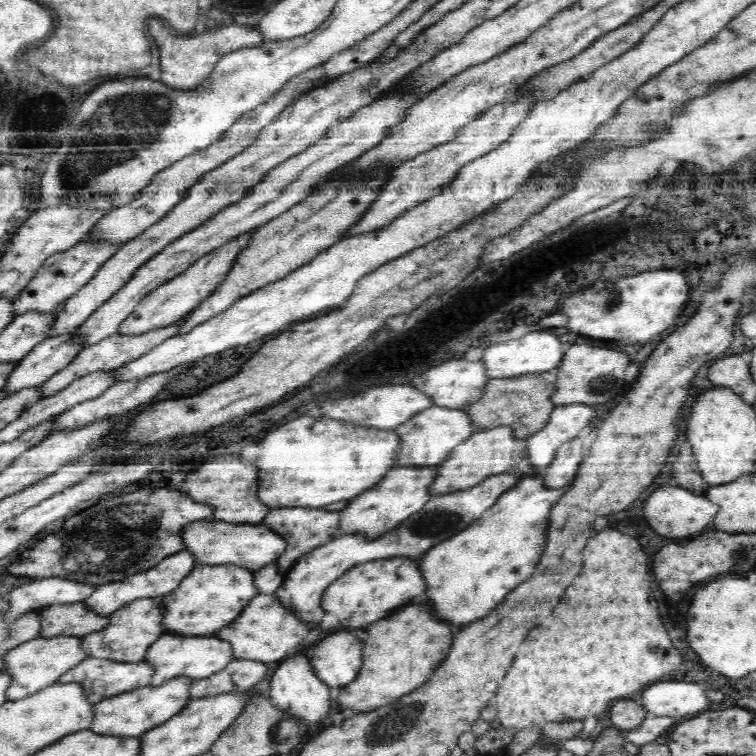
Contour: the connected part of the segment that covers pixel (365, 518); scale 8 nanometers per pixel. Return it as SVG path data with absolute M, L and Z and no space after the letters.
M436 466L394 467L386 472L386 476L374 488L350 498L348 506L340 512L340 522L336 522L336 528L332 530L334 536L362 535L364 539L380 538L426 504L431 496L428 489L435 474Z

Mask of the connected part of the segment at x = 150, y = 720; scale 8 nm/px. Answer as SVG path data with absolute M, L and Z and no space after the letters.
M176 677L163 681L159 685L148 685L113 697L98 701L92 708L92 720L88 730L96 735L141 737L151 728L170 720L175 713L179 713L189 703L187 690L194 683L194 679Z

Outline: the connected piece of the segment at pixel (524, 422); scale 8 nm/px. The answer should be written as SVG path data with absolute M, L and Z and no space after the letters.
M555 369L532 375L490 379L484 385L483 395L464 410L476 430L510 427L515 439L526 440L547 424L552 408L557 407L551 403L551 393L555 391L555 379Z

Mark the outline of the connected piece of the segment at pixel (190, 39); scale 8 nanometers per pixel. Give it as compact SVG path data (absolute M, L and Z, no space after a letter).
M150 18L148 32L156 40L158 50L160 50L160 62L162 62L160 64L162 74L160 81L175 89L193 89L210 76L214 67L226 53L244 47L252 48L254 45L262 44L262 41L265 40L262 33L256 28L246 28L246 26L238 26L238 24L220 26L218 30L210 30L204 34L174 36L174 34L168 34L168 28L156 18Z

